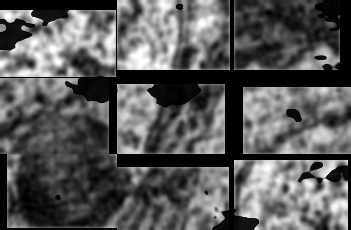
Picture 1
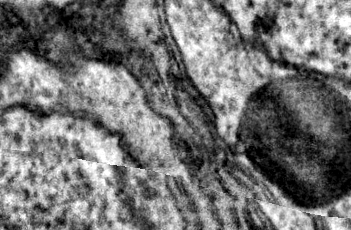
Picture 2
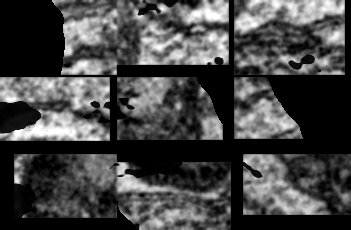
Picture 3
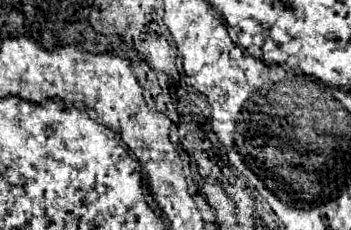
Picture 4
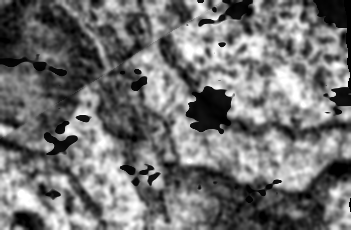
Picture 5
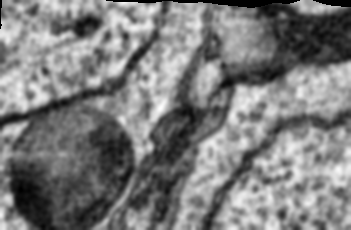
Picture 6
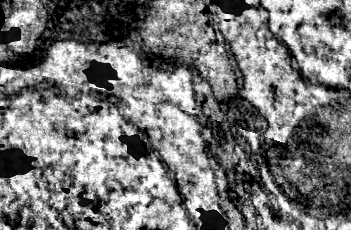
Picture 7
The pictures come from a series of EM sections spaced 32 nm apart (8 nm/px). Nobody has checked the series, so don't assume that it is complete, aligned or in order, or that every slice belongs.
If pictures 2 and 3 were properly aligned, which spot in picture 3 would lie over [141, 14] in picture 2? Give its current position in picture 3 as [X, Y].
[146, 91]

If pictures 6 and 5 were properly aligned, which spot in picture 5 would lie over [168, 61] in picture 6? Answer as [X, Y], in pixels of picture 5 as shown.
[111, 187]

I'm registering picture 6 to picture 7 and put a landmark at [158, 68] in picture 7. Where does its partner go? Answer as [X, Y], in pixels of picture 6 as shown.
[263, 83]

